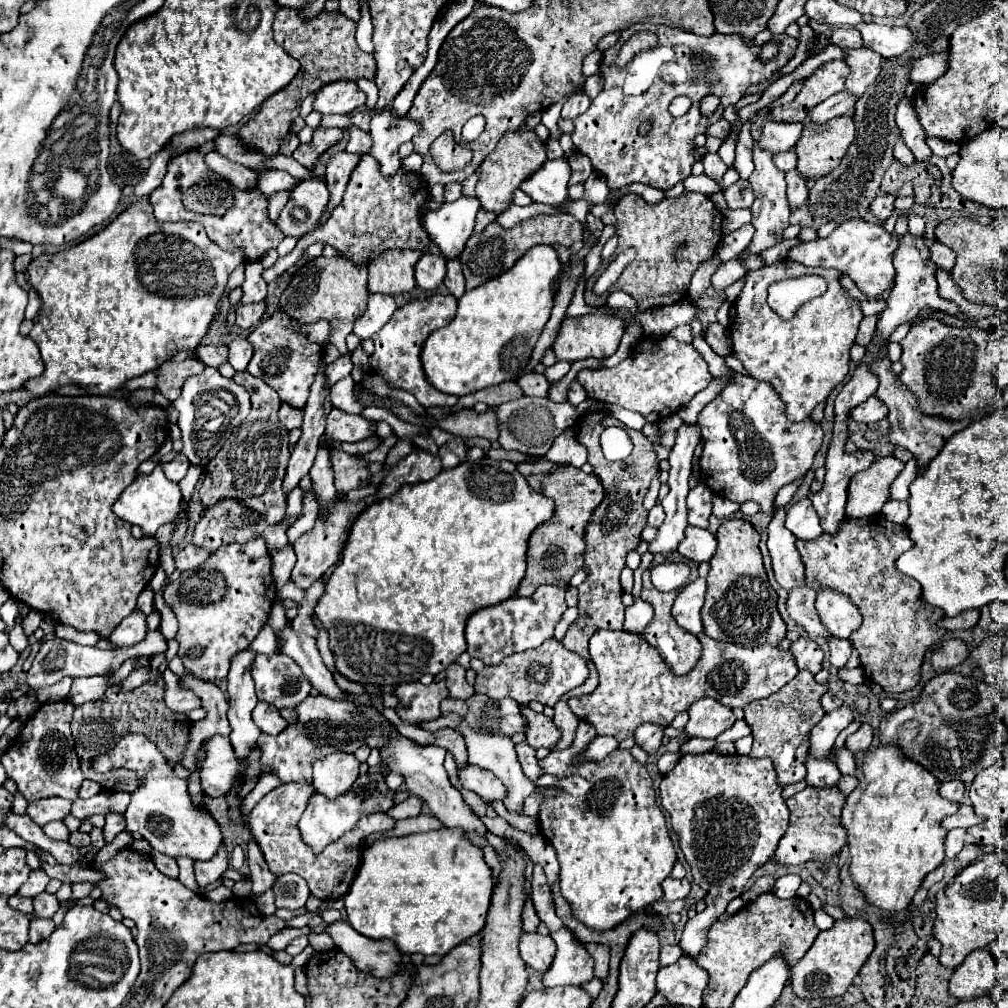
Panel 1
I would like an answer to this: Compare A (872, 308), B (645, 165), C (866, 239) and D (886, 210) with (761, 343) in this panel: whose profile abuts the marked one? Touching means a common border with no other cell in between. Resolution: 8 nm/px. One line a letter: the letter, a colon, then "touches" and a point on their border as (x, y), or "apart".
A: touches (861, 308)
B: apart
C: touches (814, 266)
D: apart

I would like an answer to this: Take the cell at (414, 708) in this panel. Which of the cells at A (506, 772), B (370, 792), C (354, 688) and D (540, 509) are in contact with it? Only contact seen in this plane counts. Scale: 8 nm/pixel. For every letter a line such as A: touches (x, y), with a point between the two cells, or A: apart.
A: touches (428, 720)
B: apart
C: apart
D: touches (405, 682)

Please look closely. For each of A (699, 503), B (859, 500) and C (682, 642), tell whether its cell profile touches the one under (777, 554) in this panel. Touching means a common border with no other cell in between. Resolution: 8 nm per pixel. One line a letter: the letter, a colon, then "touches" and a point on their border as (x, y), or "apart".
A: apart
B: apart
C: apart

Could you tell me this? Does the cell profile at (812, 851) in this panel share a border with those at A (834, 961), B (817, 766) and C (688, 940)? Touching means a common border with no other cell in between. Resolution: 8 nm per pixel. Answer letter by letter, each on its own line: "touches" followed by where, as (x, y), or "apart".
A: apart
B: touches (821, 787)
C: touches (786, 829)

